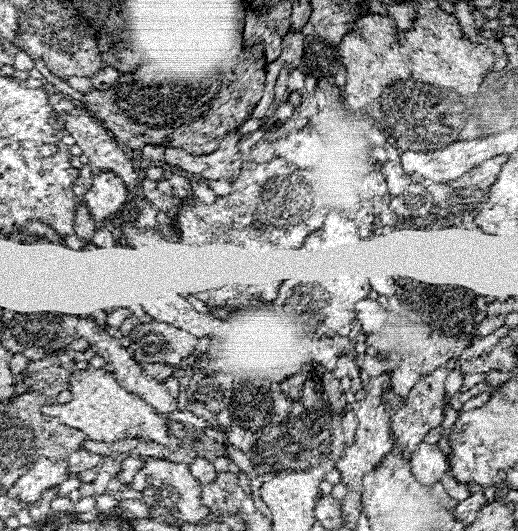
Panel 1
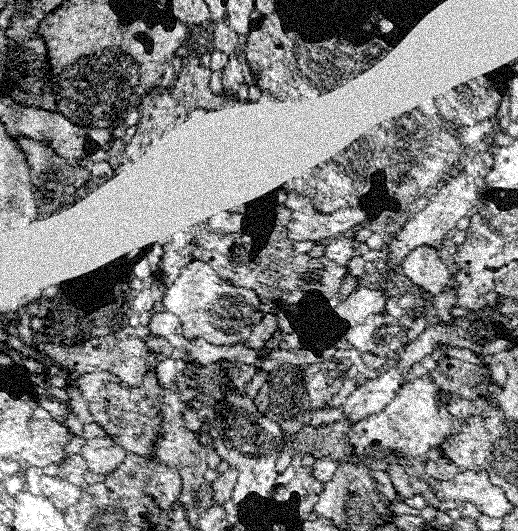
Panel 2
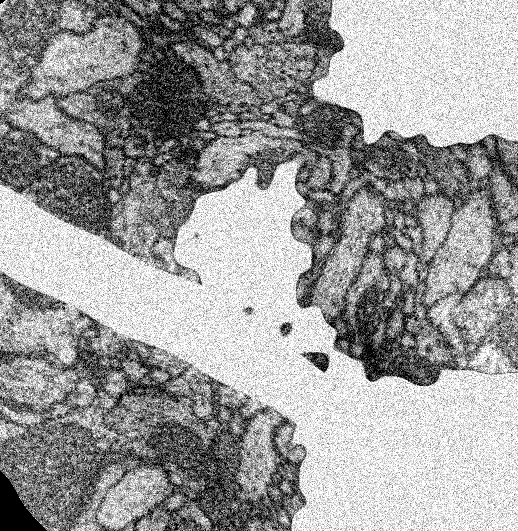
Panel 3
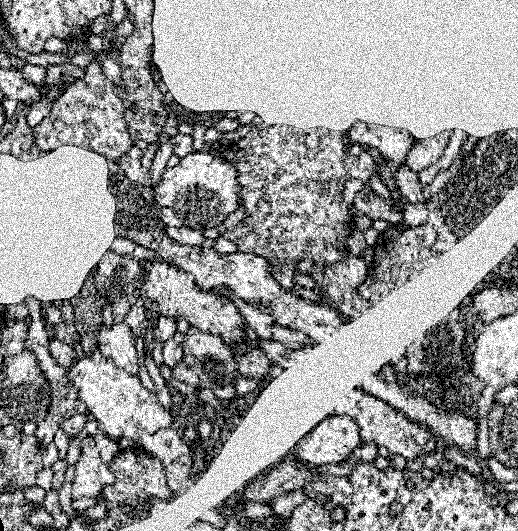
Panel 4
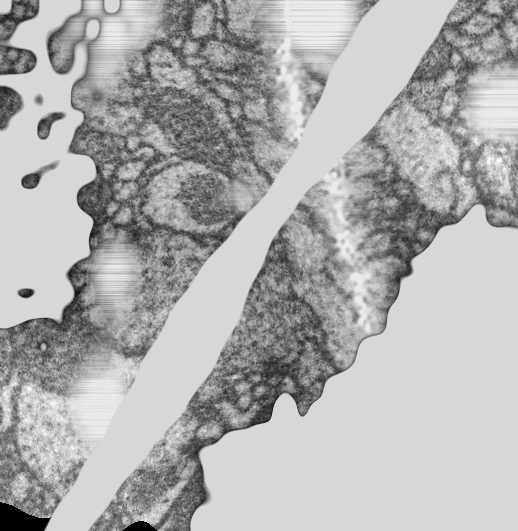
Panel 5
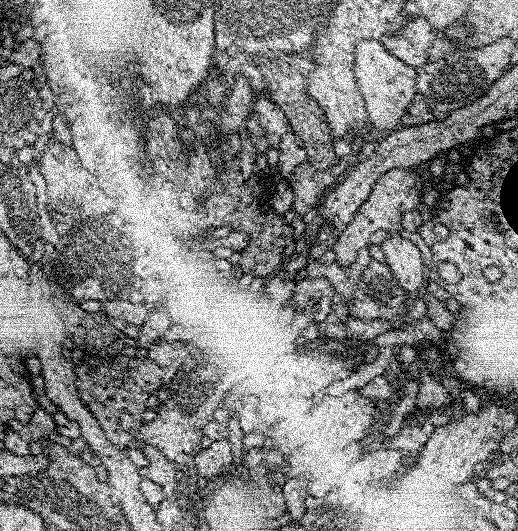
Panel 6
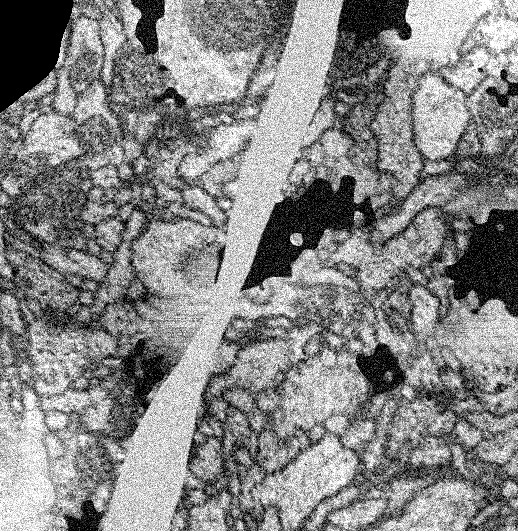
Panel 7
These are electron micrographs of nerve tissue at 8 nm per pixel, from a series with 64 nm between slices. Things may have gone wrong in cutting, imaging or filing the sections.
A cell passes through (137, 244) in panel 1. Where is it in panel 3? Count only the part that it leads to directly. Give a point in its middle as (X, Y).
(367, 214)

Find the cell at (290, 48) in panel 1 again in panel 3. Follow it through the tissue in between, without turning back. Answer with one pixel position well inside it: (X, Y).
(115, 382)

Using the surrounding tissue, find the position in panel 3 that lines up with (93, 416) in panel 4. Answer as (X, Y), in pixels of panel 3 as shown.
(496, 234)

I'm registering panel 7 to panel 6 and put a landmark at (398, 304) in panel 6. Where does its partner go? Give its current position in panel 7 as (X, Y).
(406, 347)

